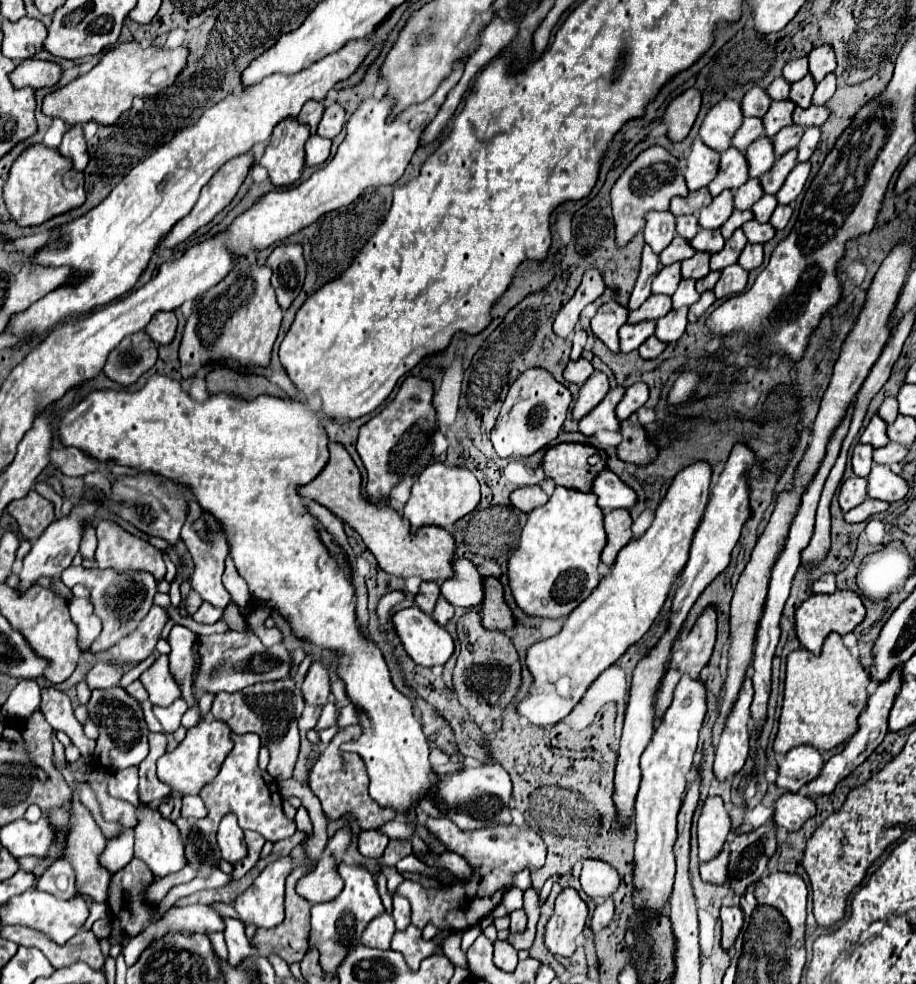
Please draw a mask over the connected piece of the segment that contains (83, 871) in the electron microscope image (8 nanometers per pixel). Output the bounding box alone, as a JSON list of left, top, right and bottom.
[61,791,111,903]

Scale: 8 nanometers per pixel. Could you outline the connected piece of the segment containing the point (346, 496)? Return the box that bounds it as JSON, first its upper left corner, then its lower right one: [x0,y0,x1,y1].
[299,443,455,583]

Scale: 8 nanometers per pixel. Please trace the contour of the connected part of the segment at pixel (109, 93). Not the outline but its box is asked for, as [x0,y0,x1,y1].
[41,41,187,125]

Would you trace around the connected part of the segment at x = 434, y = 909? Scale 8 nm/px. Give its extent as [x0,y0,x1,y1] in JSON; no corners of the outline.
[397,819,545,931]

